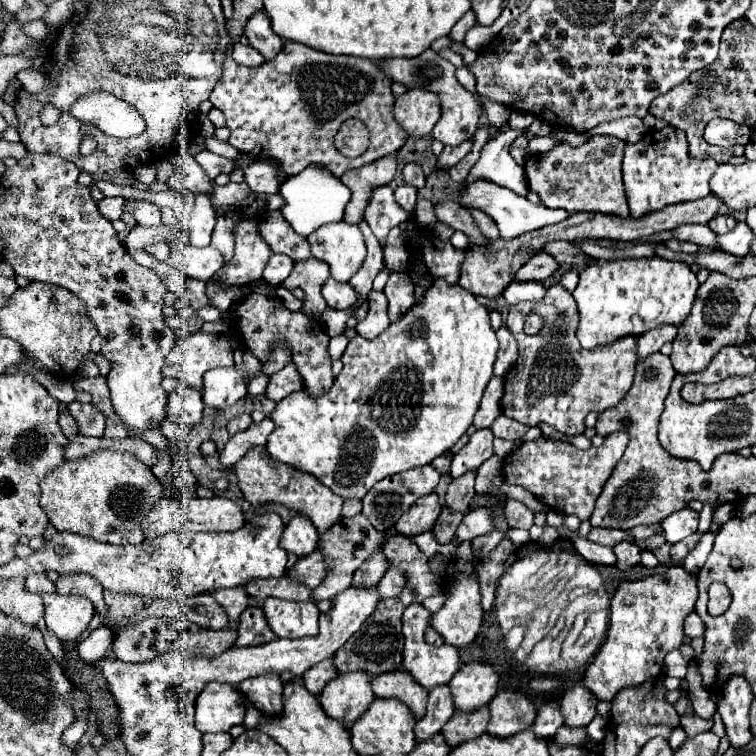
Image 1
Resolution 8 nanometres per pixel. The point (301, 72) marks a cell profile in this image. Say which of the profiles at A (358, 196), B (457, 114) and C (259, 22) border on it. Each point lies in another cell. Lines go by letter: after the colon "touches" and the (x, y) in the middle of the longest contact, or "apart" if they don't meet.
A: touches (367, 163)
B: touches (383, 72)
C: touches (278, 53)

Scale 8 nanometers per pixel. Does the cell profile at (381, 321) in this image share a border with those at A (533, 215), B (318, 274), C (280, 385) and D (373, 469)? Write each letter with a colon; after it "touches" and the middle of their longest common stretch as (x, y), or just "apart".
A: apart
B: apart
C: apart
D: touches (376, 335)

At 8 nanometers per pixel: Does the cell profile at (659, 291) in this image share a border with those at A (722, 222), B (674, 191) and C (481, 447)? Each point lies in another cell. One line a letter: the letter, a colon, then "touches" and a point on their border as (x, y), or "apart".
A: apart
B: apart
C: apart

